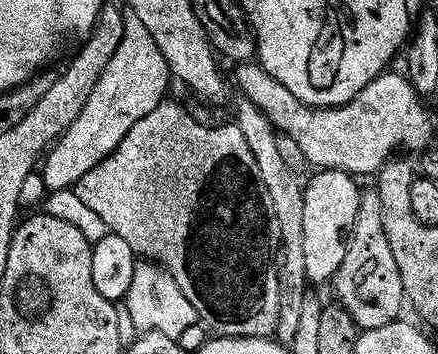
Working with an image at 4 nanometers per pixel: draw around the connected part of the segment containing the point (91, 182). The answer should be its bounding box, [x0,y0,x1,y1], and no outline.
[76,103,282,338]

